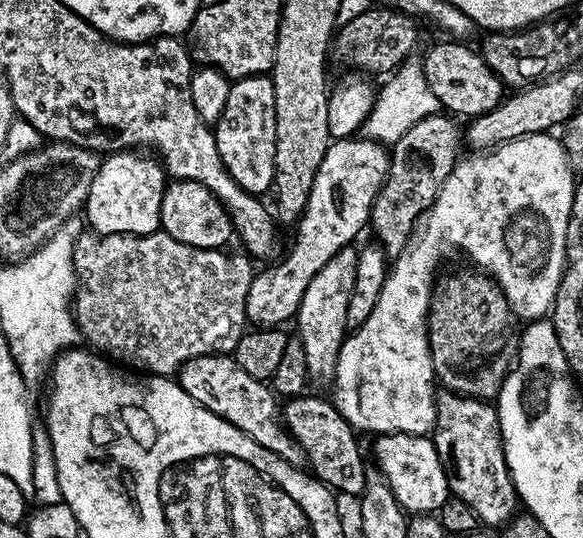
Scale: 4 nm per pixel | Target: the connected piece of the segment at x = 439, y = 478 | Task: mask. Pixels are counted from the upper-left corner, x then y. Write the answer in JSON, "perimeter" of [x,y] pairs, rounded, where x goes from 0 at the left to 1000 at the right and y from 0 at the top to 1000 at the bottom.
{"perimeter":[[[655,805],[642,823],[640,859],[659,879],[679,931],[698,954],[750,954],[772,920],[772,894],[744,833],[743,814],[729,809]]]}

